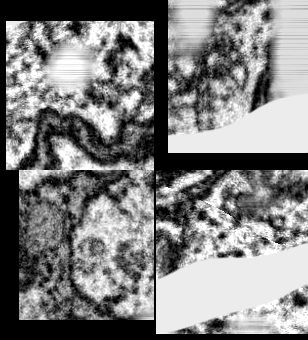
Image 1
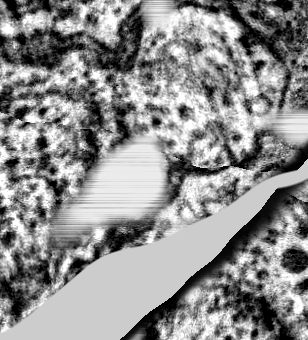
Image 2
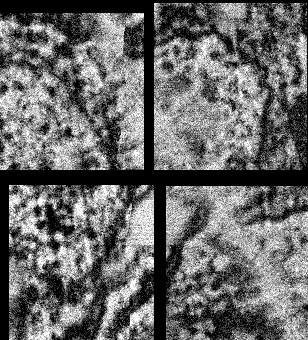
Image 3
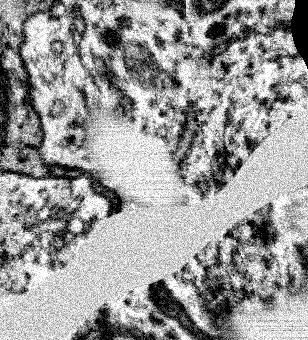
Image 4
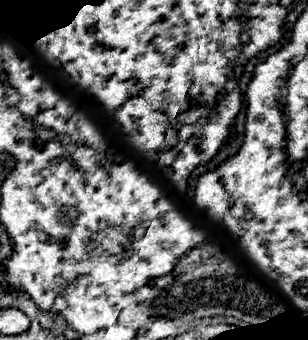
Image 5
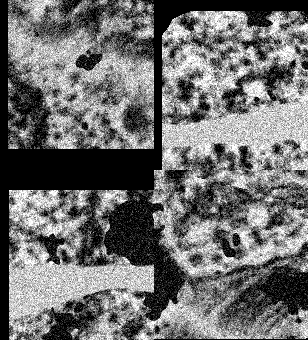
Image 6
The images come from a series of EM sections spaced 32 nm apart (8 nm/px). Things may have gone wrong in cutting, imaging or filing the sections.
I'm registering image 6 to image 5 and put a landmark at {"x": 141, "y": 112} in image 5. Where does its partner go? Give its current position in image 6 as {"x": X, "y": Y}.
{"x": 256, "y": 156}

